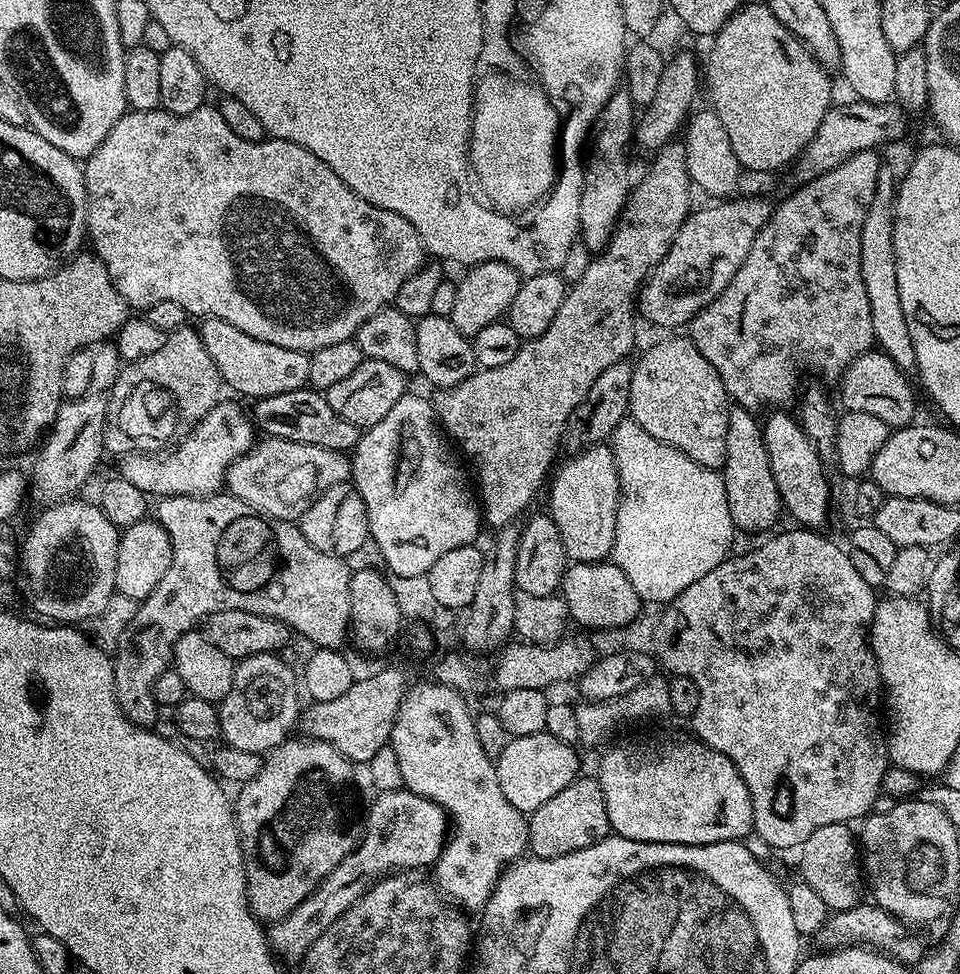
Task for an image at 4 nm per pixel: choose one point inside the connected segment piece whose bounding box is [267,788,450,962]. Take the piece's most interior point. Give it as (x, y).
(403, 831)

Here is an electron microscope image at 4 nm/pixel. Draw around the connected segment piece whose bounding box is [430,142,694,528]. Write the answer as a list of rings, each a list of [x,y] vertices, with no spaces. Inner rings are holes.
[[[669,142],[666,146],[662,146],[659,152],[651,157],[652,165],[648,168],[648,173],[644,177],[635,181],[634,187],[628,193],[628,203],[624,205],[620,221],[616,223],[614,234],[608,240],[608,245],[600,252],[595,253],[592,265],[586,270],[586,274],[582,274],[582,278],[578,278],[578,282],[571,285],[570,291],[565,295],[562,306],[558,306],[558,314],[554,314],[554,322],[550,322],[550,326],[546,326],[544,333],[533,340],[526,340],[521,343],[518,354],[514,354],[514,358],[510,358],[510,362],[506,362],[506,366],[494,366],[493,368],[480,368],[473,372],[470,378],[466,378],[454,388],[442,388],[431,393],[433,413],[443,431],[454,441],[455,447],[462,451],[470,458],[478,476],[478,498],[483,512],[483,521],[492,528],[504,527],[513,523],[516,517],[532,500],[534,494],[541,486],[544,478],[547,479],[551,471],[552,458],[562,444],[564,427],[570,418],[572,411],[578,406],[578,402],[582,402],[586,398],[586,394],[590,394],[590,386],[594,386],[598,374],[602,374],[602,370],[606,370],[610,366],[614,366],[619,360],[628,360],[631,357],[632,347],[636,344],[636,320],[638,321],[638,304],[634,297],[639,293],[640,287],[648,279],[648,275],[662,262],[662,258],[666,258],[666,250],[670,250],[670,246],[674,242],[674,238],[678,238],[678,230],[682,230],[682,226],[686,222],[686,218],[693,211],[692,192],[694,193],[694,185],[692,179],[688,176],[686,170],[686,150],[683,143]]]

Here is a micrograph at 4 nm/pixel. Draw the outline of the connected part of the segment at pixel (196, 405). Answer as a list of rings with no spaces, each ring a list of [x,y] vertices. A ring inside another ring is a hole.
[[[185,326],[167,333],[156,353],[121,367],[110,393],[110,416],[122,435],[144,444],[164,444],[167,440],[175,441],[219,404],[220,388],[220,371],[206,346],[202,346],[199,331]]]

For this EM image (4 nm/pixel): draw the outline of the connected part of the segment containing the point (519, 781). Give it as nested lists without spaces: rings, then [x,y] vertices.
[[[549,732],[514,736],[509,739],[506,750],[495,760],[498,786],[502,786],[502,794],[506,794],[506,802],[519,812],[530,814],[542,806],[542,802],[554,798],[558,790],[566,790],[570,782],[581,775],[580,760],[576,757],[577,749],[571,744],[554,738]]]

